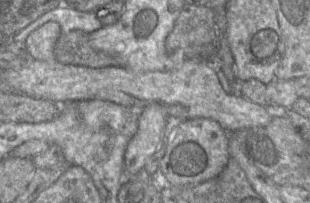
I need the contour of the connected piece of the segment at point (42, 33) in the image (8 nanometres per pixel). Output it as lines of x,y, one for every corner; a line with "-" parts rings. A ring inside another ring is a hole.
47,21
34,29
25,40
27,55
42,61
54,61
55,45
61,34
61,27
56,21

